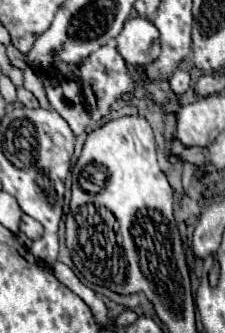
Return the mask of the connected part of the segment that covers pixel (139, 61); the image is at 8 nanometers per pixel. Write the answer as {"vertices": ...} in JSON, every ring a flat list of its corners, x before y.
{"vertices":[[132,17,124,23,116,41,120,55,128,65,144,65,154,59,150,51,158,41,158,29,146,17]]}

